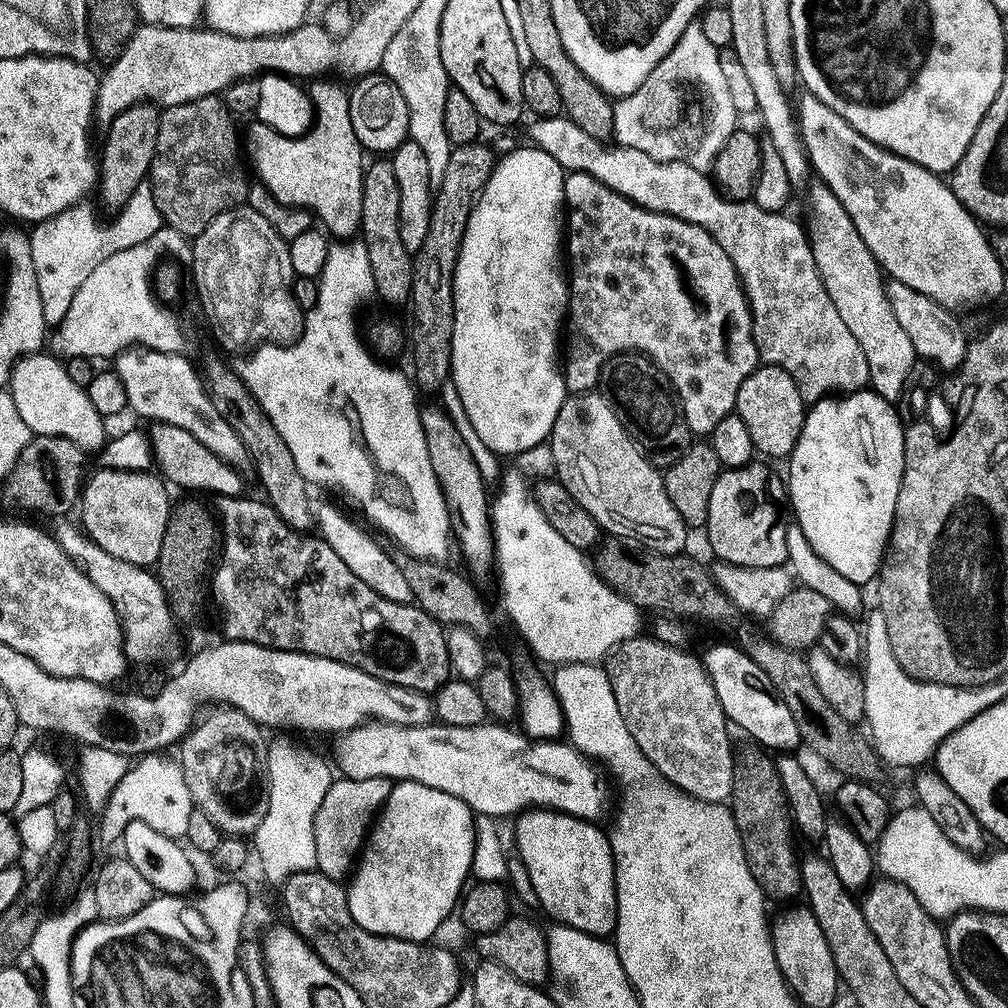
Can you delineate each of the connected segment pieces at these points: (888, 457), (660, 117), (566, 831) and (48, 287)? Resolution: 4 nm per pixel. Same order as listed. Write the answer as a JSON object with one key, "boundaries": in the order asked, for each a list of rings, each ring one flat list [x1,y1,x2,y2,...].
{"boundaries":[[[848,394,843,398,829,398,822,400,818,404,811,405,810,411,804,417,804,429,798,438,796,448,790,457,792,463,792,473,788,476,788,488,792,491,792,508,796,511,795,523,806,534,810,546,842,578,850,578,850,582,861,586,868,586,868,583,875,581,880,575,881,568,884,567,884,558,888,551,888,546,892,538,892,528,896,525,896,507,898,506,898,494,901,490,901,480,905,474,905,425,895,410,896,407,887,397,868,396,869,394]],[[694,22,682,34,678,46,674,46,672,53,660,62,660,65,642,82,642,86,633,96,623,97,616,108,616,117,612,124,616,127,615,143,621,148,642,150,655,160,664,164,683,162,694,170,708,174,713,171,720,151,730,143,736,132,738,113,734,110,734,101,730,98,730,89,726,87,726,78,722,75,721,49,710,42,706,30,699,23]],[[551,810,525,811,515,824,516,848,541,906,565,929,611,937,618,926,618,894,609,833,604,833,599,823]],[[151,183,139,184,136,192,109,224,96,224,95,214,84,207,77,206,59,212,52,220,37,223,37,228,30,232,38,290,42,294,42,314,46,316,46,322,52,330,59,329,68,319,80,293,85,291,87,284,84,283,100,267,103,269,108,260,114,258,114,254,122,254,126,250,134,250,134,246,152,242,153,233,144,229,144,212,156,212]]]}

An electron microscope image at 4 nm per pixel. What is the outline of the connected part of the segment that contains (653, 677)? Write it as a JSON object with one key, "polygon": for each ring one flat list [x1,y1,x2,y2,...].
{"polygon":[[655,638,625,640,610,657,606,671,612,682,614,698,622,718,634,734,634,742,646,754,653,768,667,780,673,789,679,790,694,800,705,800,708,804,727,805,736,791,737,757,732,756,732,740,728,737,730,721,724,715,718,694,708,677,708,670,699,659,696,660,679,647,661,644]]}

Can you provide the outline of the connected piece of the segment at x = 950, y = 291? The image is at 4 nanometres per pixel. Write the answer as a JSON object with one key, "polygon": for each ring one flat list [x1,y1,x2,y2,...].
{"polygon":[[804,94,800,104,798,100,798,127,815,175,821,176,825,186,836,195,835,203,848,211,858,234,862,234,862,242,866,242,881,269,892,280,910,286,910,290,918,290,918,294,938,302,953,314,984,308,1003,294,1006,269,998,262,991,239,984,237,985,229,952,193,951,187,940,181,943,179,937,173,927,172,922,166,869,143,848,125,846,118,811,94]]}

